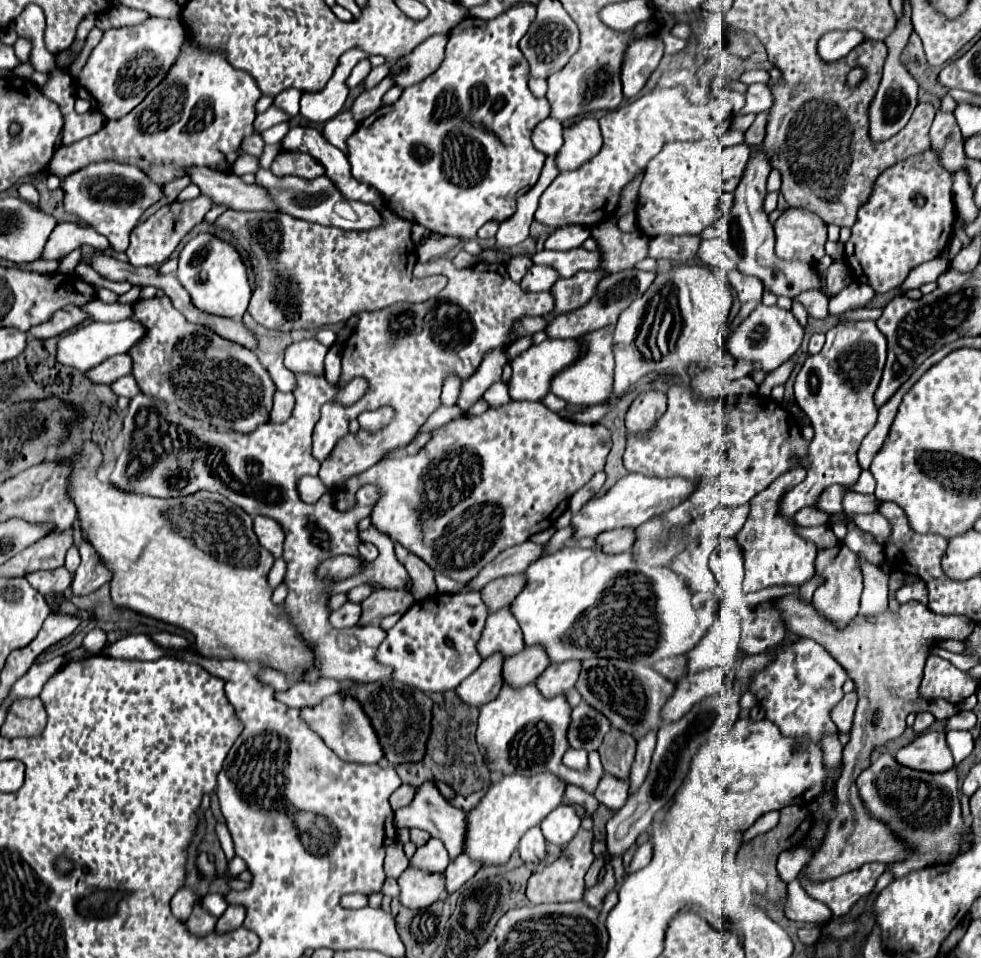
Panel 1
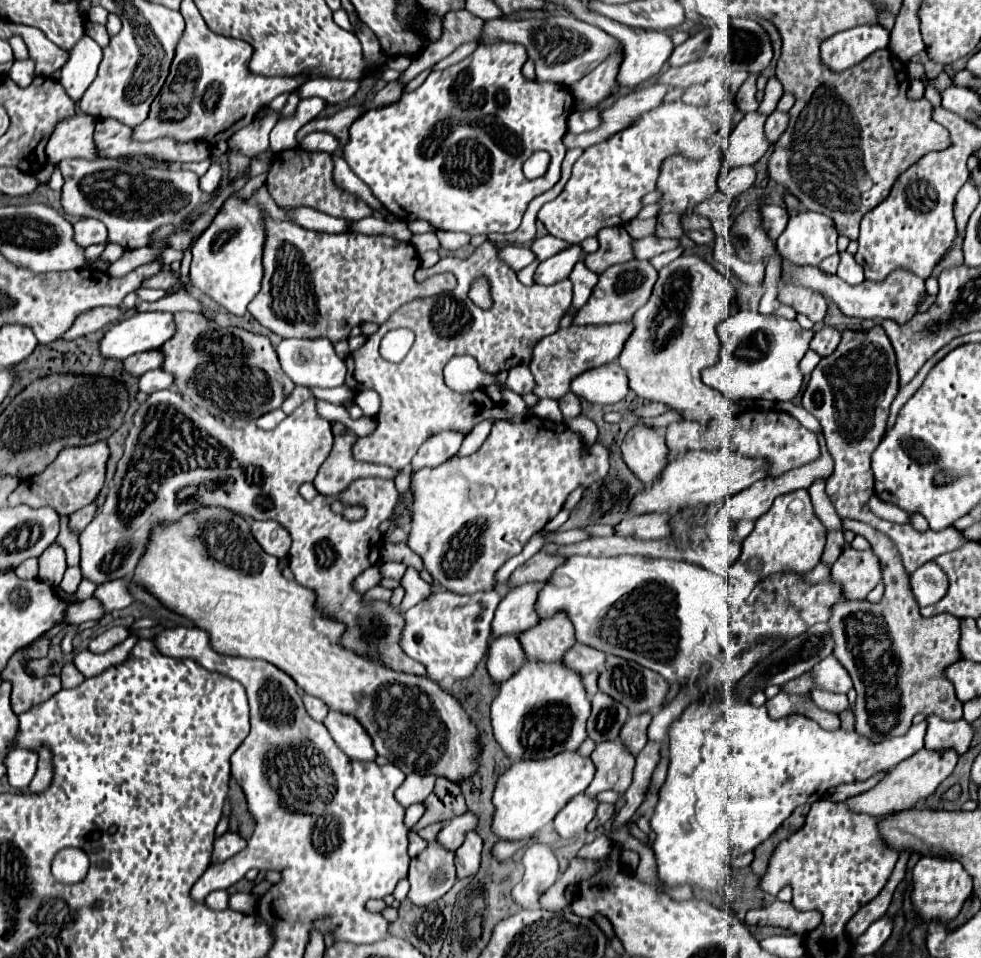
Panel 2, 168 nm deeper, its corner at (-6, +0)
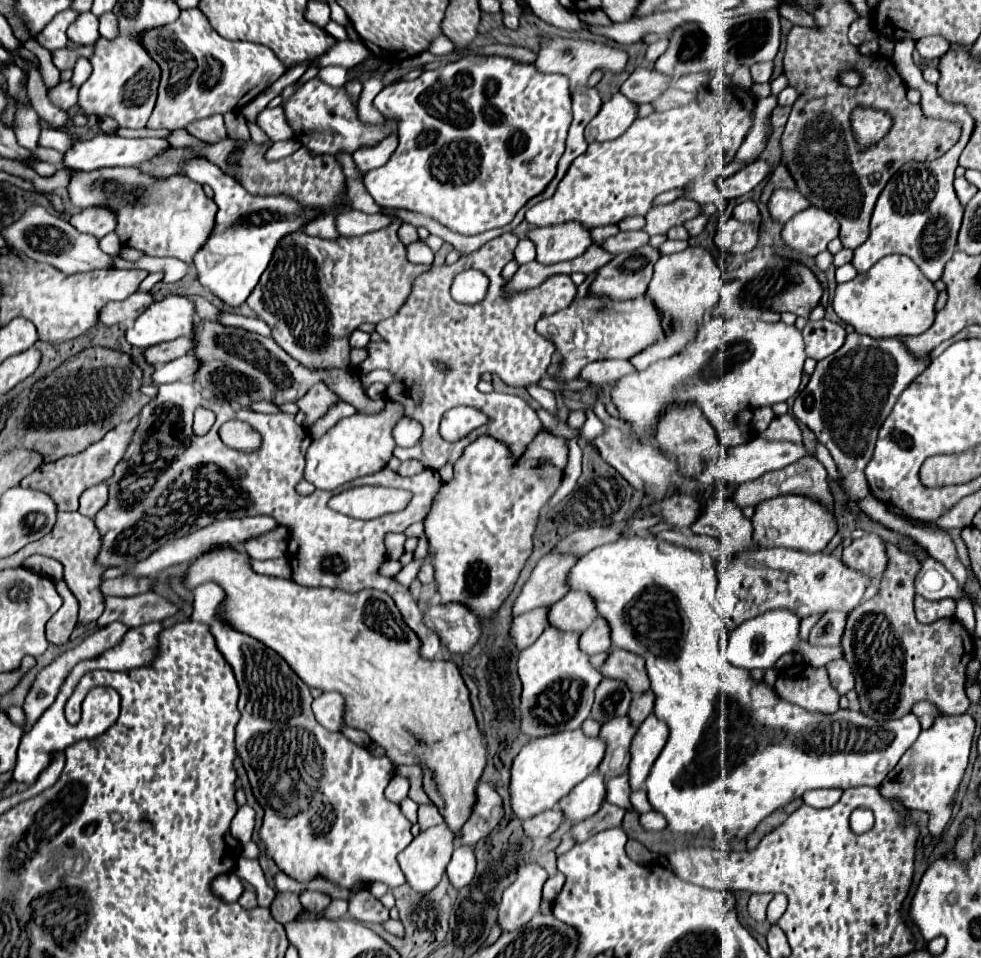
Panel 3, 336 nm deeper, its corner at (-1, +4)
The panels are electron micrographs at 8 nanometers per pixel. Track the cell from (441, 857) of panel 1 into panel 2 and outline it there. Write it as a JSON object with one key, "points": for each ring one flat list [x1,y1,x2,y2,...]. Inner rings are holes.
{"points":[[469,810,469,812,465,812,463,816,457,816,457,818,453,818,451,822,447,822,447,824,443,826,443,830,437,834,437,842,439,842,445,850,455,852,455,850,461,846,461,842,463,842,463,834,465,834,467,830,475,828,475,826,477,826,477,818,475,818,475,814]]}

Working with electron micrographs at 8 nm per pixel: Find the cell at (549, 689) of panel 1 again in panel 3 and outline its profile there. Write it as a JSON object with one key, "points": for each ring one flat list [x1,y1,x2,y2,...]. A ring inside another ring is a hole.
{"points":[[596,618,596,622,592,622,592,626,588,626,588,630,582,632,580,638,580,648,594,656,598,652,606,652,612,646,610,642,610,626,604,618]]}

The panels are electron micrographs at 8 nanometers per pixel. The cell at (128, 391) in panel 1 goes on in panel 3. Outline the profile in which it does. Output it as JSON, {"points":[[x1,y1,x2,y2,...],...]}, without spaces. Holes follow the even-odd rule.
{"points":[[186,354,182,358,176,358,164,366,158,366,154,372,154,384,166,384,166,382,178,382,178,380,192,380,192,376,202,366,200,358,196,354]]}

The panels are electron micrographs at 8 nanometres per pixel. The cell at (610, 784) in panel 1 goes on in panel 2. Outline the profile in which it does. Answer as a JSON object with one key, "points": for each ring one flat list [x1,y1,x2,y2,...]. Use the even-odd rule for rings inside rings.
{"points":[[619,740,597,744,591,760,595,764,595,778,585,794,595,796,603,790,615,790,619,794,627,792,633,782,635,758,627,750,623,750]]}

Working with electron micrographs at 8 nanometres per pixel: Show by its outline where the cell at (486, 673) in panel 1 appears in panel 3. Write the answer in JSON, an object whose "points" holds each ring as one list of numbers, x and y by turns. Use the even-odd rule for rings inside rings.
{"points":[[538,608,538,610,530,610,514,618,510,634,520,650,532,646,538,640,538,636,550,626,548,610,550,608]]}

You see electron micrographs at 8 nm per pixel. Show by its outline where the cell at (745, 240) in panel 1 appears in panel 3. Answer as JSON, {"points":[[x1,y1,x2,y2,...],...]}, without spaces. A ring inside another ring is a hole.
{"points":[[892,254,878,260,870,270,866,270,866,274,858,274,854,280,838,284,836,296,834,296,834,312,842,322,854,326,858,334,866,334,870,338,920,336,934,324,936,298,938,298,938,290,928,278,924,278,924,274,920,274,920,268,910,258]]}

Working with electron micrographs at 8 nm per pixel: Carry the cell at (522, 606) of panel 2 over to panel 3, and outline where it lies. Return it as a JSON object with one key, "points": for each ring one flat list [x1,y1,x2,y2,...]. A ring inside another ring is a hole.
{"points":[[550,552,534,568,514,604,514,616,520,616,538,606,552,606,568,592,568,572,578,562,574,554]]}

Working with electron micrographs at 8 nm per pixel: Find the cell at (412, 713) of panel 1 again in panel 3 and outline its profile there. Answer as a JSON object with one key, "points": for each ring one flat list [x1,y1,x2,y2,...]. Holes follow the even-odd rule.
{"points":[[220,548,196,558,188,568,184,586,194,590,200,582,214,580,224,586,228,602,224,602,224,618,276,650,292,670,310,686,324,692,340,692,346,698,348,714,346,726,364,730,378,746,386,750,386,756,396,764,416,764,422,768,422,786,432,804,444,816,448,828,460,838,462,826,468,822,476,804,476,786,486,766,486,744,478,730,476,716,472,712,470,692,460,676,460,668,450,660,428,660,420,654,420,638,402,620,394,600,380,590,344,592,332,588,306,588,292,580,260,576,252,572,250,558,244,552]]}

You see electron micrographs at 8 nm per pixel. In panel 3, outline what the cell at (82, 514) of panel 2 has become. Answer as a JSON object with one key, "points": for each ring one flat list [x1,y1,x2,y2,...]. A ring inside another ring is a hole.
{"points":[[100,482,96,486,90,486,80,496,80,514,94,518,100,508,104,508,108,502,108,482]]}

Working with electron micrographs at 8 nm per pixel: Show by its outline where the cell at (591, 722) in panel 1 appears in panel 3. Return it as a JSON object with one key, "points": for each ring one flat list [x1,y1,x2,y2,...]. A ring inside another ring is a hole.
{"points":[[604,678,596,688,596,700,592,706,592,718,606,722,608,718,618,718,628,714,630,690,622,680]]}

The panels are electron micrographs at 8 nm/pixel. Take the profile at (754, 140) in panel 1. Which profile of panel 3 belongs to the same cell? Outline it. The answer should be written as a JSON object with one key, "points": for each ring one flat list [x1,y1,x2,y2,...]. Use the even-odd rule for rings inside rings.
{"points":[[776,106,776,110,772,110,772,116,770,116,772,126,774,128,784,126,786,120,788,120,788,116,790,116,790,106]]}

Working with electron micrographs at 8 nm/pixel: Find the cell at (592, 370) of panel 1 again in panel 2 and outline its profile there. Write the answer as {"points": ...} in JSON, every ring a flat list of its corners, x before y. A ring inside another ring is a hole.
{"points":[[609,362,579,374,571,382,571,392,593,404,615,404,627,396,629,386,625,370,619,364]]}

